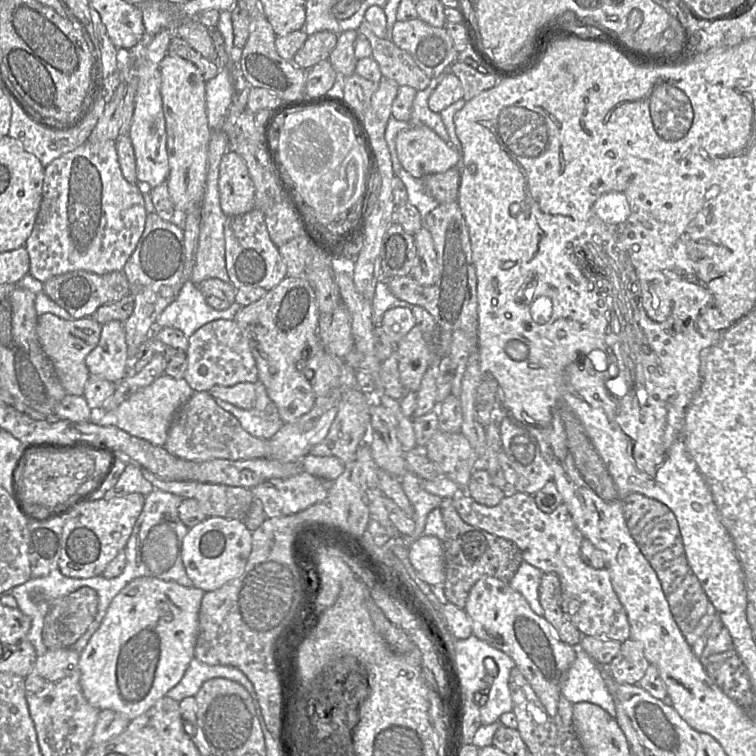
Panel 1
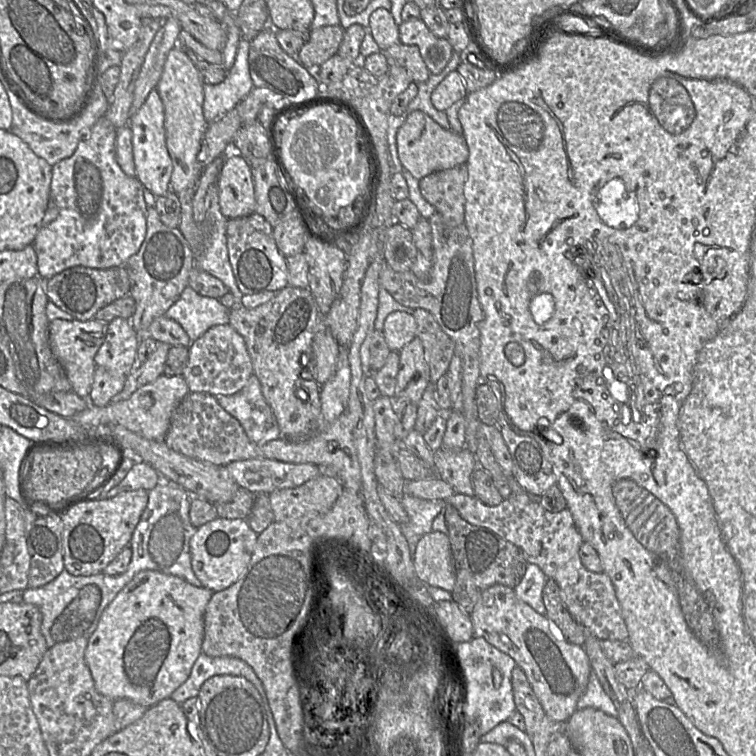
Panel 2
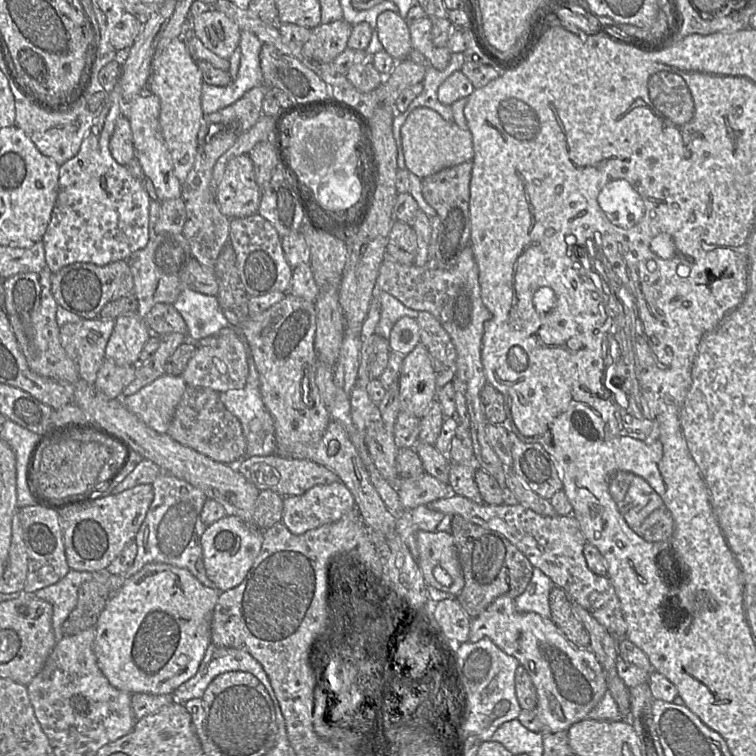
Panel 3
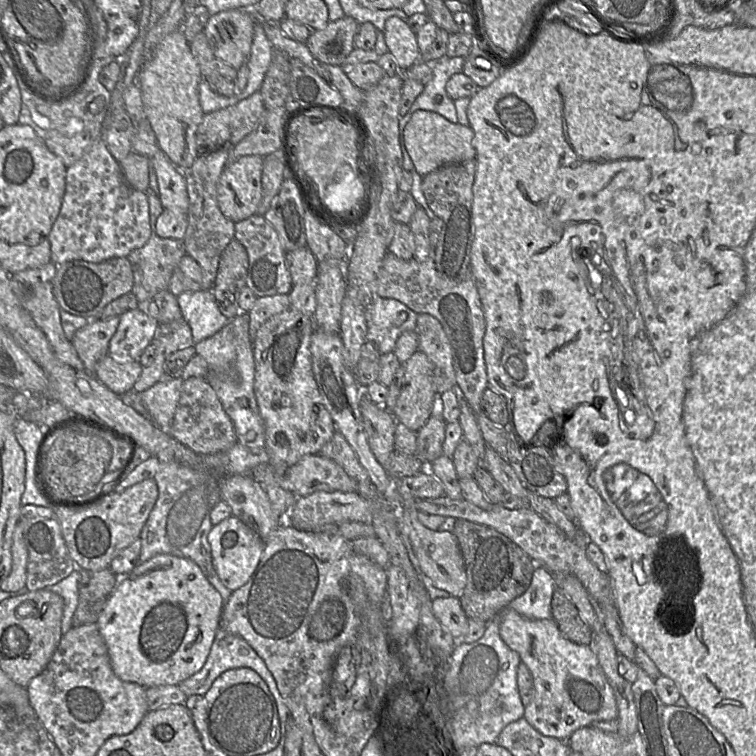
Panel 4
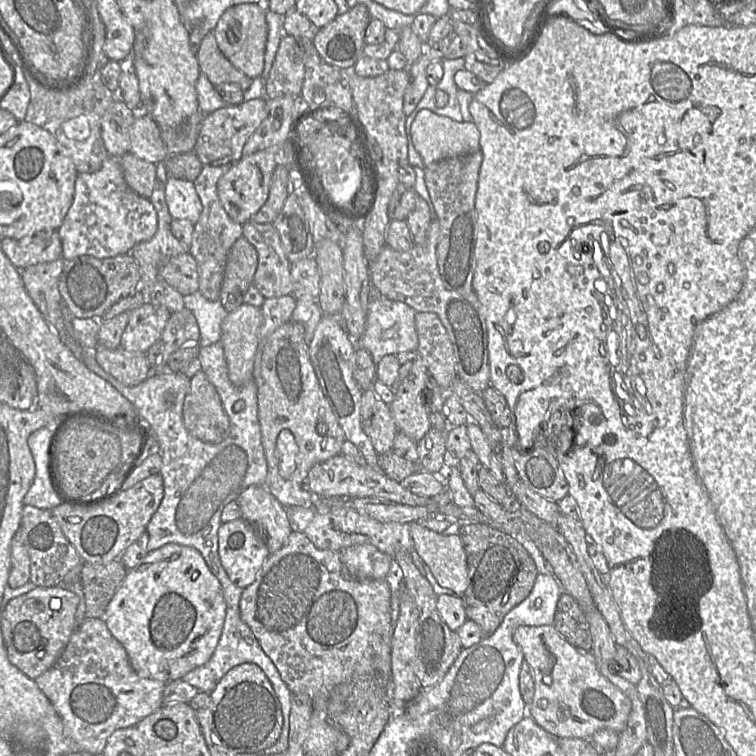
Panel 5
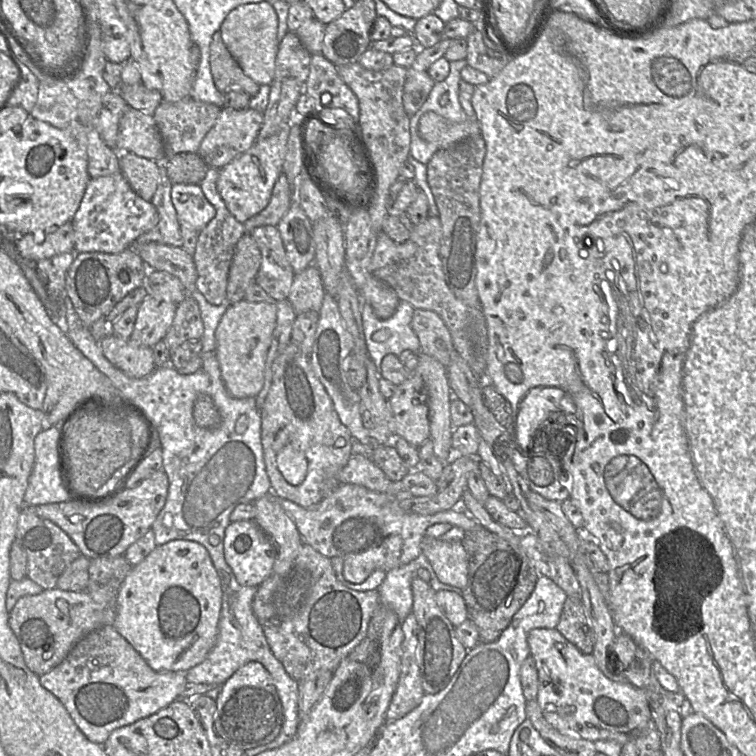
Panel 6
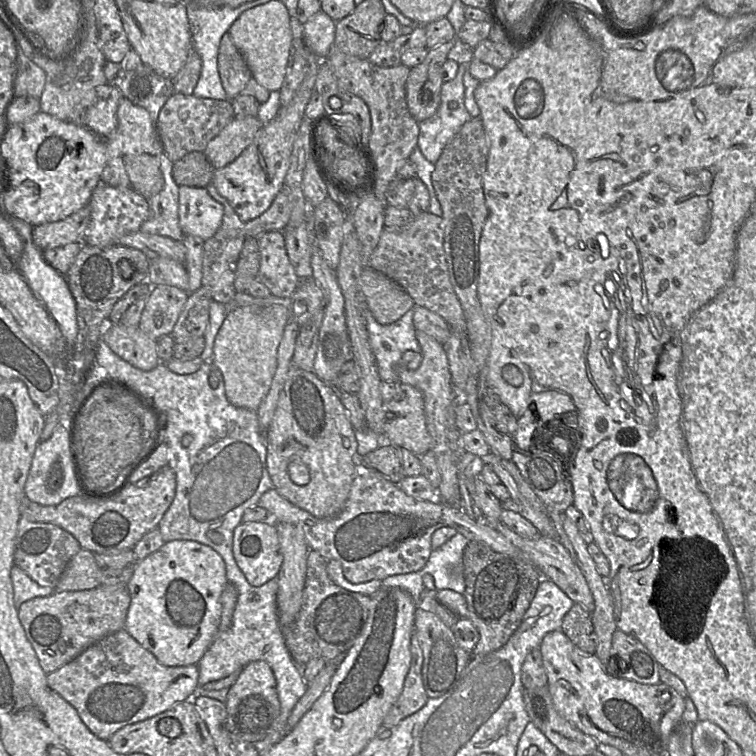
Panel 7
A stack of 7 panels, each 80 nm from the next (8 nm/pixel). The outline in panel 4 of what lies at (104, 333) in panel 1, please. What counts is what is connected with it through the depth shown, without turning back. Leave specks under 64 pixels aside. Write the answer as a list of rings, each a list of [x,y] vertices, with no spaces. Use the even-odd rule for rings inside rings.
[[[140,308],[125,312],[109,342],[108,354],[116,359],[139,360],[141,353],[156,337],[159,325]]]

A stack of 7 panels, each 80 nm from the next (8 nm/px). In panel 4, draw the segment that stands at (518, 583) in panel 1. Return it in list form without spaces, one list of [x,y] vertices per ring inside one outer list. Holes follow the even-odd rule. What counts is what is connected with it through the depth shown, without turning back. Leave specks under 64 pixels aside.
[[[545,567],[535,568],[529,588],[512,600],[507,608],[530,619],[551,619],[551,600],[556,588],[556,575]]]

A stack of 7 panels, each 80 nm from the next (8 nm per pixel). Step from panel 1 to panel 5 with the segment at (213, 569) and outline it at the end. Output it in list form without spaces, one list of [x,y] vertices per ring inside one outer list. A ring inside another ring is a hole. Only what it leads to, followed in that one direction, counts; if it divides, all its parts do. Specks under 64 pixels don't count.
[[[242,518],[221,524],[218,553],[230,580],[240,588],[253,583],[270,554],[258,530]]]

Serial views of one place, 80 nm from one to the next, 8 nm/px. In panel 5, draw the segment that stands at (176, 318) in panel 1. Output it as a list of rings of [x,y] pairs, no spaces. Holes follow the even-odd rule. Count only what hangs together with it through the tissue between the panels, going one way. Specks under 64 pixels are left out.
[[[198,290],[183,297],[184,307],[190,310],[197,320],[200,330],[198,344],[209,346],[220,341],[221,324],[227,311],[219,301],[206,299]]]

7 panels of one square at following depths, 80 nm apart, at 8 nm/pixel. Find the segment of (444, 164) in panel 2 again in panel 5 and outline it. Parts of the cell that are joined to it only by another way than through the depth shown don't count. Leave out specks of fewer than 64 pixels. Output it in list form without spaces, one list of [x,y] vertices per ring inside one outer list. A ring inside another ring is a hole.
[[[428,109],[417,113],[410,132],[412,143],[425,166],[445,158],[467,155],[480,150],[480,132],[474,122],[456,122]]]

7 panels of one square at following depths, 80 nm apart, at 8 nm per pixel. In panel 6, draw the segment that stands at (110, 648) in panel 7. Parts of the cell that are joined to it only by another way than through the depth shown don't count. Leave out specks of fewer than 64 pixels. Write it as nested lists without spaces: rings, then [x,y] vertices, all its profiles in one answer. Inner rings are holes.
[[[105,625],[84,636],[58,666],[39,676],[39,679],[41,685],[63,704],[87,739],[103,745],[115,729],[151,716],[179,699],[187,683],[186,673],[154,671],[112,625]]]

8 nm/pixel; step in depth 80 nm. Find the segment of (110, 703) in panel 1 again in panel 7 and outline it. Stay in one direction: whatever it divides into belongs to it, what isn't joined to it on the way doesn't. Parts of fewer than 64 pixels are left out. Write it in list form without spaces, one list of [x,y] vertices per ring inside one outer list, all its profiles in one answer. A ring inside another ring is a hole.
[[[193,540],[166,542],[156,552],[138,562],[126,584],[131,602],[124,629],[164,666],[197,665],[218,633],[221,594],[227,582],[225,563],[212,548]]]

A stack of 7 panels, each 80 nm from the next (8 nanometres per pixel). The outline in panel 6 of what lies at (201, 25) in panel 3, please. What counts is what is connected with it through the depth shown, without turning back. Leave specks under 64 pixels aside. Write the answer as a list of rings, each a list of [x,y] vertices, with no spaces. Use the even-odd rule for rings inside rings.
[[[262,1],[237,6],[226,16],[219,32],[243,72],[259,85],[271,85],[275,79],[275,61],[280,43],[278,17],[272,3]]]

